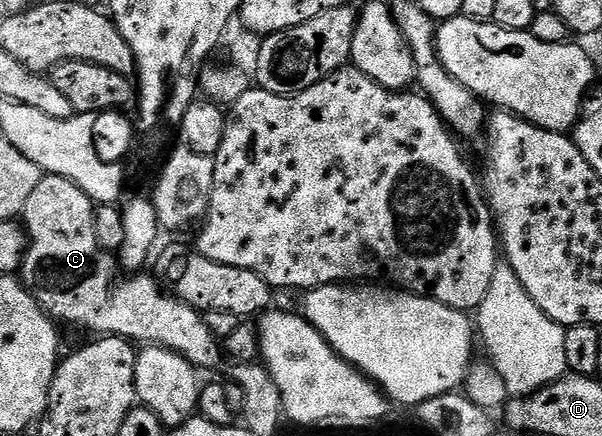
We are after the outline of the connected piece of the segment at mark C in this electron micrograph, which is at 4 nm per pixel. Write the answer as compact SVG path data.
M41 175L34 194L30 194L22 213L22 227L26 233L26 251L18 273L28 293L40 303L41 308L53 321L64 324L77 324L80 328L89 328L92 334L118 336L122 340L135 342L140 346L156 345L177 352L197 369L212 368L222 360L222 344L206 326L203 315L169 294L151 275L136 274L124 278L117 288L108 292L108 284L116 280L118 260L113 253L101 248L94 234L93 201L72 180L61 176Z

